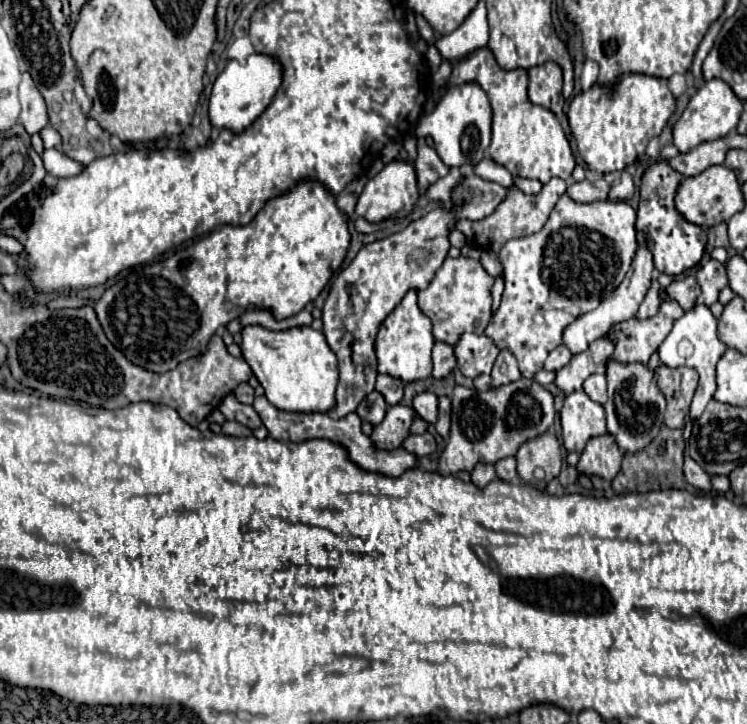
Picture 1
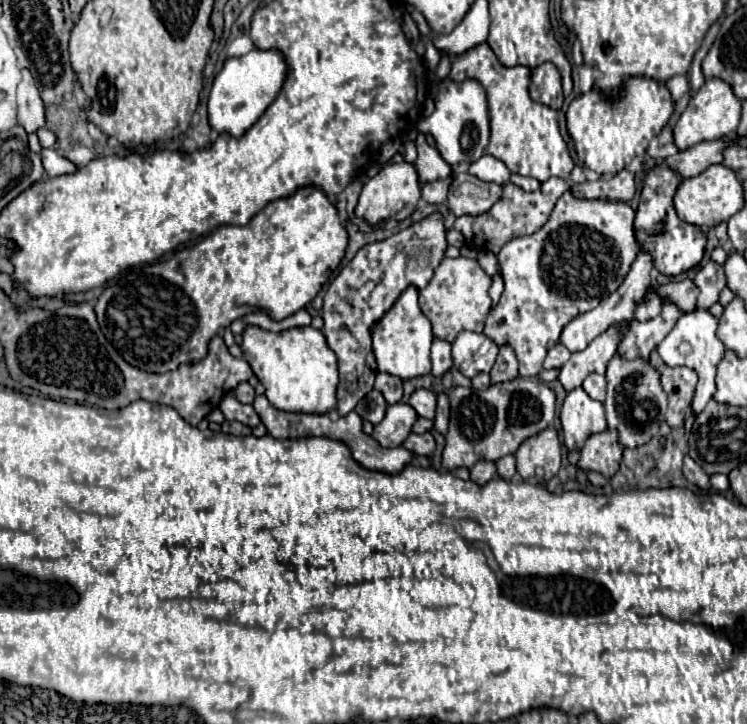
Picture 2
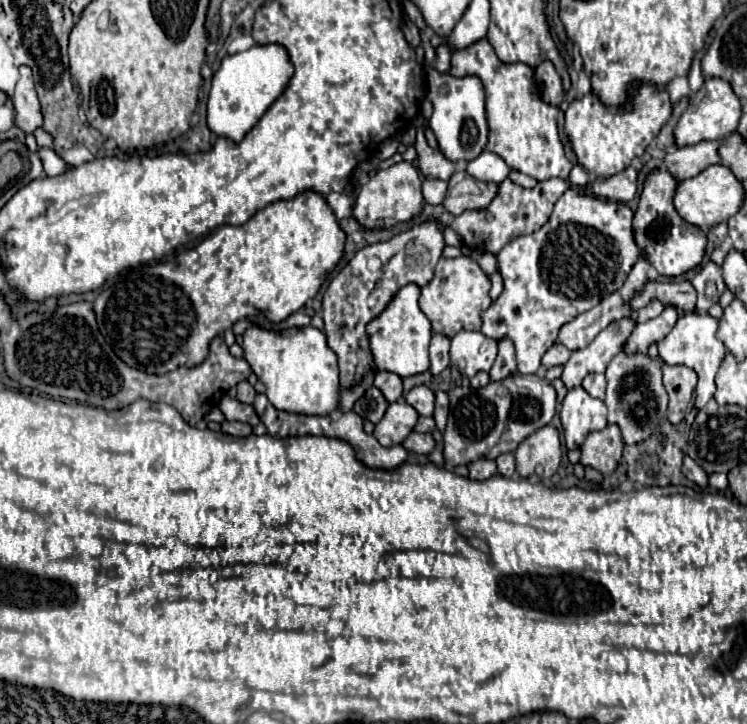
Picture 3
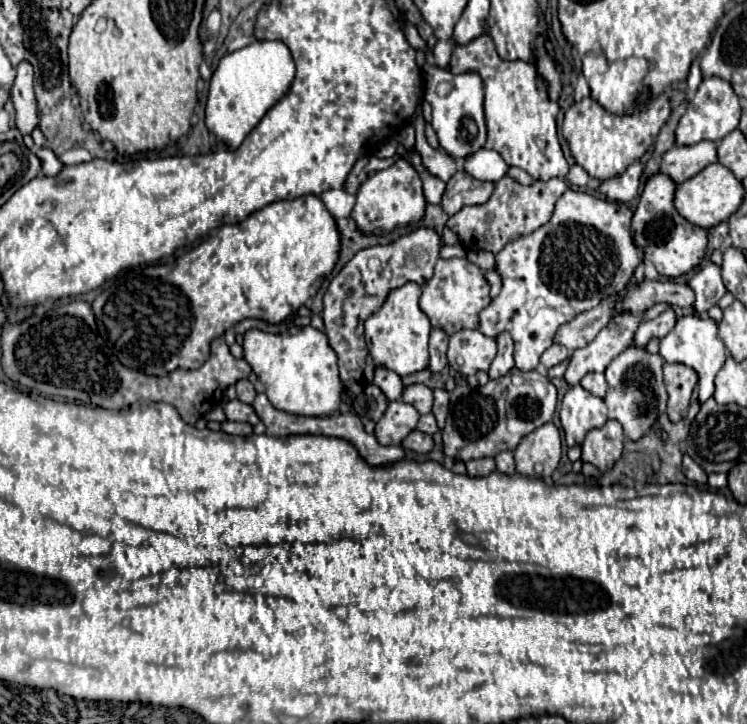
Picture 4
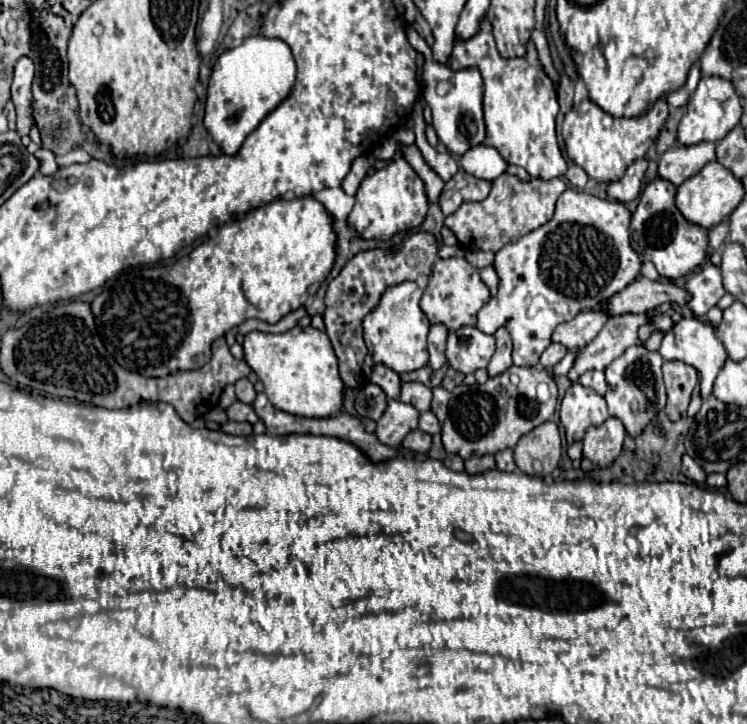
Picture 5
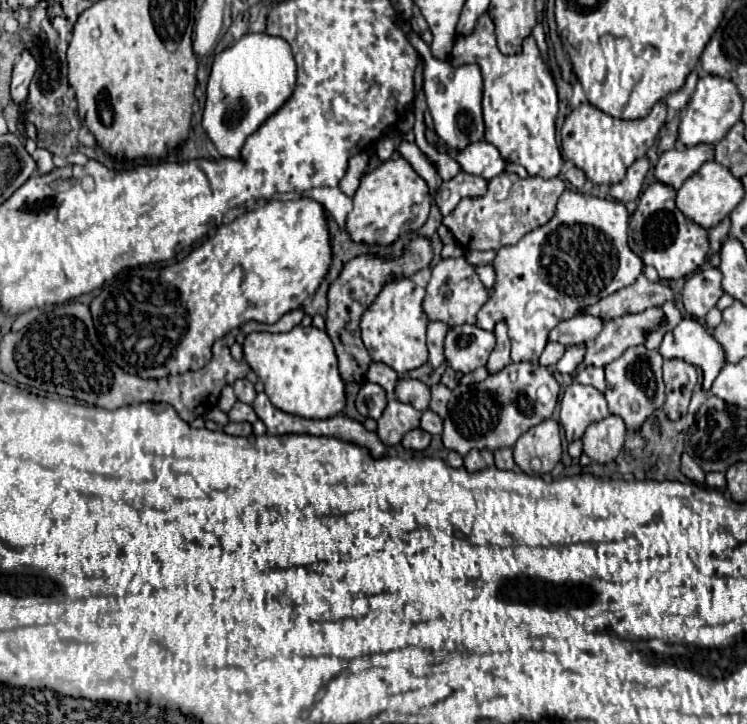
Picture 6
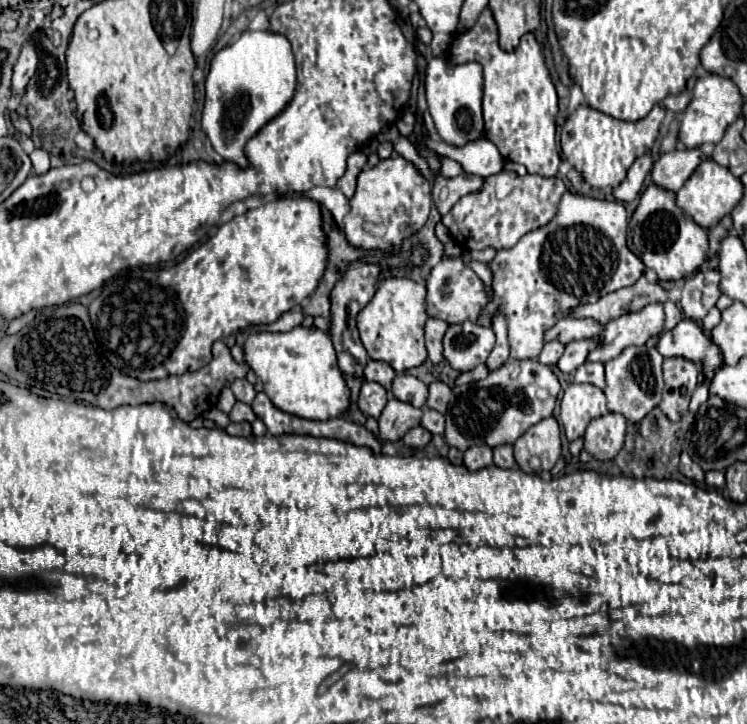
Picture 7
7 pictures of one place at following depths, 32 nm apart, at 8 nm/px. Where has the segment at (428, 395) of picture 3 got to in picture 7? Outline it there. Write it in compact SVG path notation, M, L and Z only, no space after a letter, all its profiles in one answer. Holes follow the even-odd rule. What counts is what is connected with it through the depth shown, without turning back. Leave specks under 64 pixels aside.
M396 374L396 378L392 380L392 388L390 392L404 402L410 402L416 408L424 406L424 400L428 396L428 386L424 382L420 382L418 378L410 376L410 374Z

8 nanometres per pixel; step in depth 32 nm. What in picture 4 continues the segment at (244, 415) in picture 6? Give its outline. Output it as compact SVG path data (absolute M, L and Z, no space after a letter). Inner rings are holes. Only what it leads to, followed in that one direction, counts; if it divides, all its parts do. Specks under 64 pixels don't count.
M230 400L222 404L228 420L236 420L236 422L248 422L248 424L258 424L258 416L254 412L254 408L250 404L244 404L240 400Z

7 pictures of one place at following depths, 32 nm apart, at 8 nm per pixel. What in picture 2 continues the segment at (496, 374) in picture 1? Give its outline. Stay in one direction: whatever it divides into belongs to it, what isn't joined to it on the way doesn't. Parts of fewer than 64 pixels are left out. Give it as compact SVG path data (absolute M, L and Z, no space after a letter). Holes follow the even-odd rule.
M504 344L500 346L500 354L490 370L490 378L492 382L504 382L504 380L512 380L518 376L518 362L516 362L516 356L514 356L514 350L510 344Z

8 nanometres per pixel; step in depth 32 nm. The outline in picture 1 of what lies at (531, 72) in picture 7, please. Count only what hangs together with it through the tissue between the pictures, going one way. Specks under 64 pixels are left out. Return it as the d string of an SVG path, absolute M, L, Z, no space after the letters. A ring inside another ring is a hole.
M478 48L472 54L456 60L452 66L450 84L454 86L464 82L478 82L488 94L492 106L492 142L488 146L488 156L492 160L506 166L512 176L534 178L542 184L554 176L570 180L576 166L570 144L556 114L528 100L528 70L516 68L504 72L488 48Z

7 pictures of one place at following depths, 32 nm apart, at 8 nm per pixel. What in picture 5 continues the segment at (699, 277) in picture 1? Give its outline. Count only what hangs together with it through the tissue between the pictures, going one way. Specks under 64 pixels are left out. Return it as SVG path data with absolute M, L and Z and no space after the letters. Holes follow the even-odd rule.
M704 264L698 272L694 272L684 290L690 294L690 300L686 302L686 308L698 316L704 318L706 312L716 306L716 302L724 296L724 288L722 288L722 274L720 268L714 264Z

